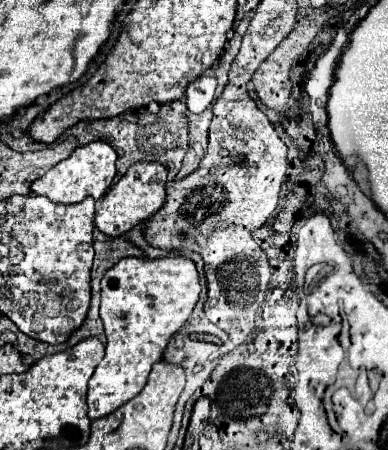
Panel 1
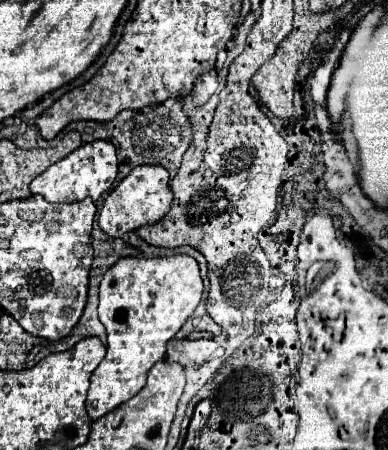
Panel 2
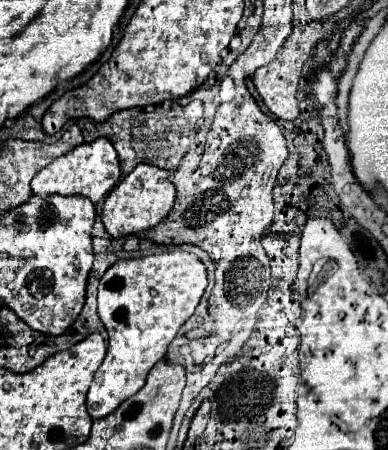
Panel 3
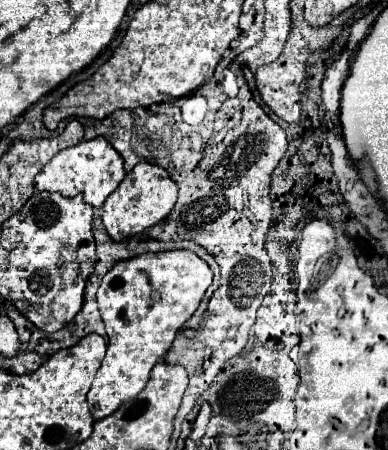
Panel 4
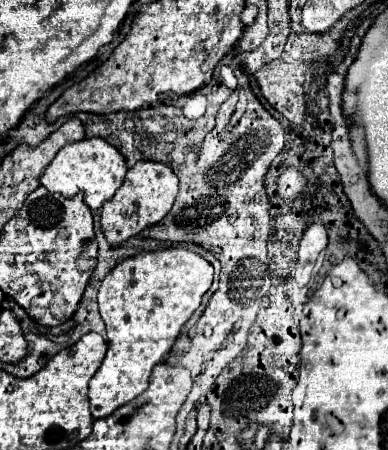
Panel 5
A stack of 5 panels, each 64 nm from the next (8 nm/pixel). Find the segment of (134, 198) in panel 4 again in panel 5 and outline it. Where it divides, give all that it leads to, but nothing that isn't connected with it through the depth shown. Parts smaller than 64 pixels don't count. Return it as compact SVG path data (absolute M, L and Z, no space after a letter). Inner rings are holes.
M148 160L136 162L136 166L128 170L116 194L102 206L100 226L104 230L106 240L116 246L128 240L130 236L140 234L144 228L158 224L170 212L176 194L178 194L178 178L166 164L148 162Z

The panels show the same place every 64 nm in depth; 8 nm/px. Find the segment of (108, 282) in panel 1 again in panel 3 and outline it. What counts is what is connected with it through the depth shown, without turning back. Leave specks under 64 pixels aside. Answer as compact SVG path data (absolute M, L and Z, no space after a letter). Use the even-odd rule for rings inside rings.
M182 250L118 260L106 270L98 286L98 316L108 332L108 352L88 390L86 408L92 418L108 416L144 386L152 366L166 356L168 344L194 314L206 286L204 264Z

